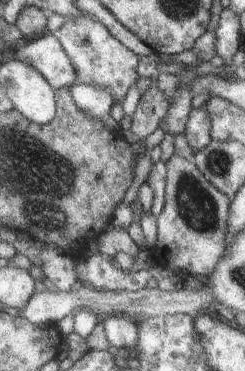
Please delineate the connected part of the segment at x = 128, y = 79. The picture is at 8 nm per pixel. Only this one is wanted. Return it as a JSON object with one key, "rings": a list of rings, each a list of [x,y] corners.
{"rings":[[[89,16],[81,20],[65,20],[57,36],[65,44],[65,50],[69,52],[71,60],[77,66],[79,84],[111,88],[115,98],[119,100],[117,104],[123,104],[129,88],[139,80],[139,66],[143,58],[139,58],[133,50],[129,50],[123,42],[119,42],[103,22],[91,20]]]}

